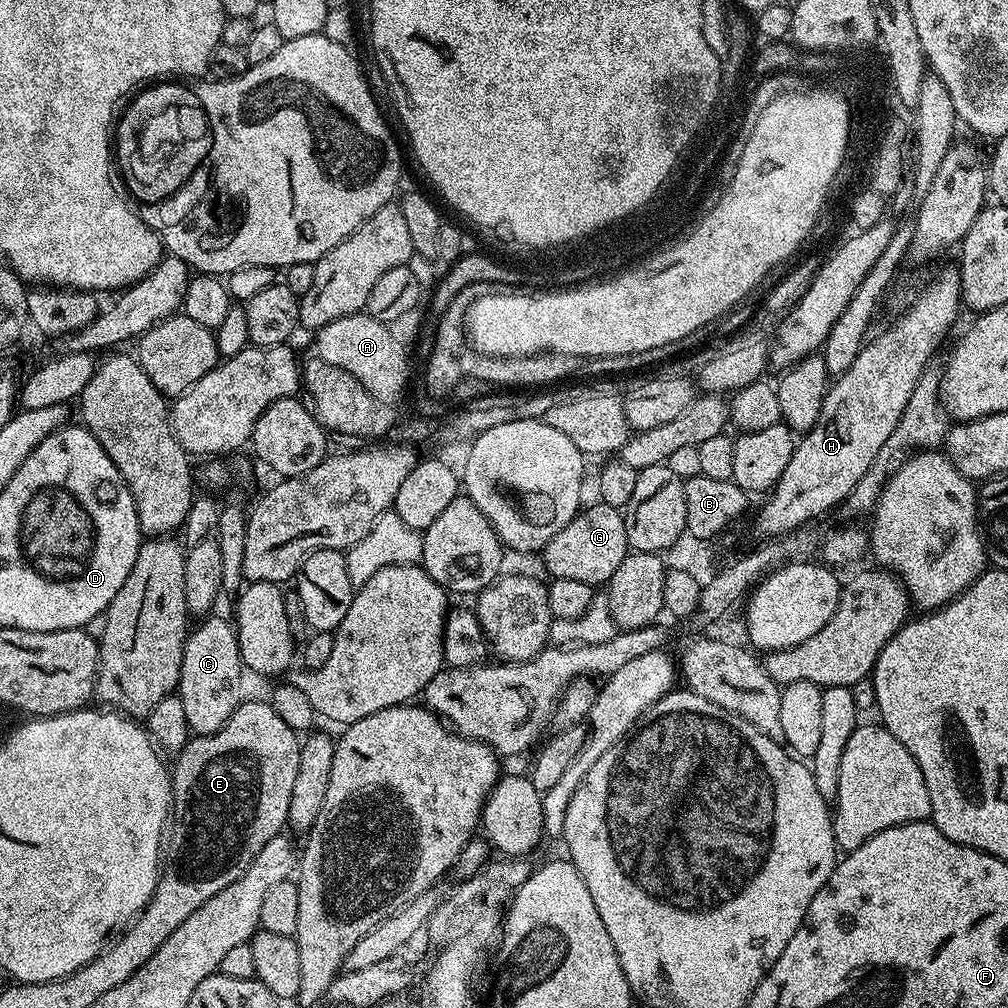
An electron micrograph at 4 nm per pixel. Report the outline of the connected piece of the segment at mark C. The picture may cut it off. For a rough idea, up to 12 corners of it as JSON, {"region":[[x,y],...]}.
{"region":[[201,619],[176,691],[188,731],[222,730],[243,697],[235,627]]}

